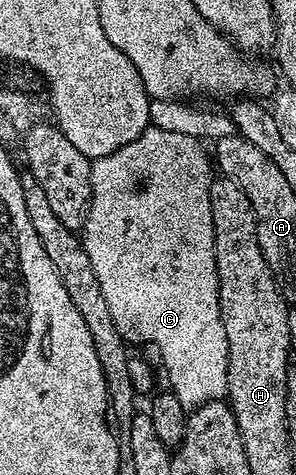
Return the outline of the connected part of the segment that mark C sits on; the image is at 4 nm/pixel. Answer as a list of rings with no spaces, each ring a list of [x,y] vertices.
[[[138,144],[138,146],[122,146],[118,150],[114,150],[114,154],[106,154],[92,161],[92,200],[88,203],[88,214],[84,217],[84,227],[82,229],[82,239],[84,241],[84,249],[86,254],[90,254],[90,266],[94,266],[94,278],[98,278],[98,286],[102,286],[102,295],[106,297],[106,306],[110,306],[110,318],[114,318],[114,326],[118,326],[121,336],[125,341],[141,340],[144,344],[157,344],[160,347],[160,360],[164,363],[164,368],[168,371],[167,387],[178,398],[178,402],[182,402],[185,409],[191,410],[197,408],[200,404],[205,404],[211,400],[224,400],[228,395],[228,343],[226,342],[226,330],[222,326],[222,318],[220,317],[220,283],[218,282],[218,266],[216,265],[216,235],[214,234],[214,218],[212,217],[212,207],[210,206],[210,186],[213,182],[213,175],[188,176],[184,178],[184,172],[150,172],[150,170],[160,170],[156,166],[162,166],[162,162],[156,162],[154,158],[154,144]]]

